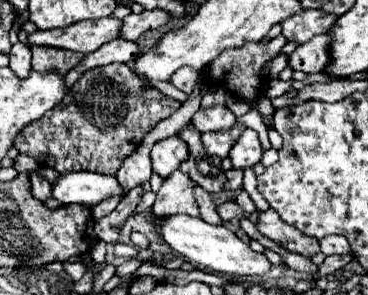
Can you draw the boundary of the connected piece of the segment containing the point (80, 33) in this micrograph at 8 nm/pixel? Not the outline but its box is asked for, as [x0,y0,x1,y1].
[28,17,122,55]

